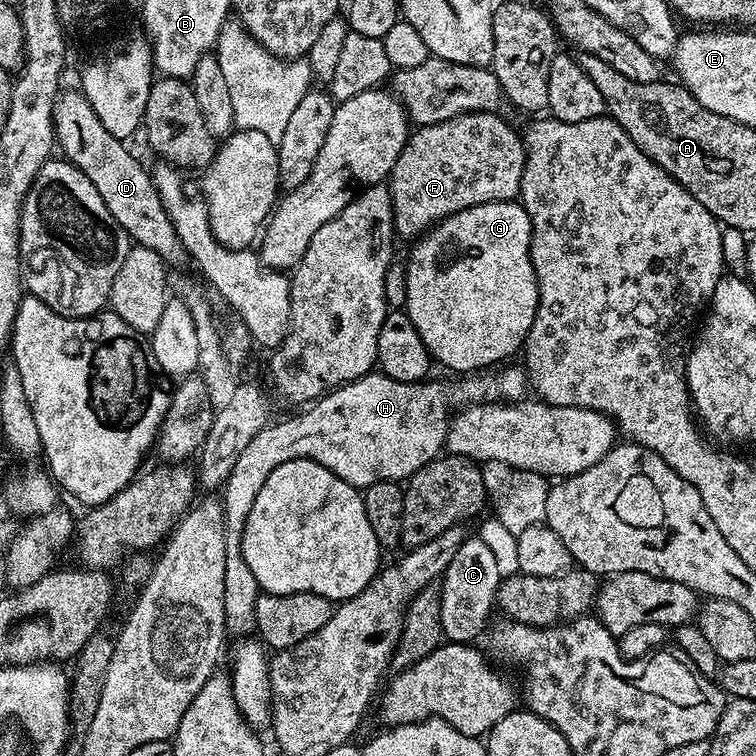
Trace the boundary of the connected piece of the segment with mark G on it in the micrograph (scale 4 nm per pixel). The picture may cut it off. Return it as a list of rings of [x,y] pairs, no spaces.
[[[499,200],[498,202],[486,202],[482,206],[470,206],[461,212],[446,217],[439,224],[433,224],[427,232],[423,233],[411,245],[412,253],[408,256],[408,269],[404,272],[404,304],[403,311],[407,312],[410,322],[414,322],[414,330],[418,330],[418,336],[422,342],[426,342],[426,350],[432,355],[433,361],[444,368],[449,368],[456,374],[476,374],[481,370],[491,369],[493,366],[503,365],[512,355],[519,353],[524,347],[524,340],[528,337],[530,326],[536,317],[536,307],[540,295],[538,294],[538,282],[530,246],[532,245],[532,227],[530,218],[526,214],[523,204],[510,200]]]

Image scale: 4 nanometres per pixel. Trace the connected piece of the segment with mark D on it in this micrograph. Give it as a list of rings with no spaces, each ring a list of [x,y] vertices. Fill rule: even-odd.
[[[73,90],[61,91],[57,95],[56,102],[52,106],[52,126],[54,140],[62,151],[63,159],[70,163],[102,194],[102,202],[106,202],[106,210],[114,214],[114,218],[126,230],[129,240],[139,247],[154,250],[163,259],[165,264],[175,266],[186,260],[186,253],[180,238],[174,230],[174,222],[162,206],[162,198],[152,181],[152,173],[146,167],[143,168],[132,157],[129,145],[125,141],[114,138],[102,122],[98,122],[98,114],[94,114],[94,106],[85,98],[83,92]]]

